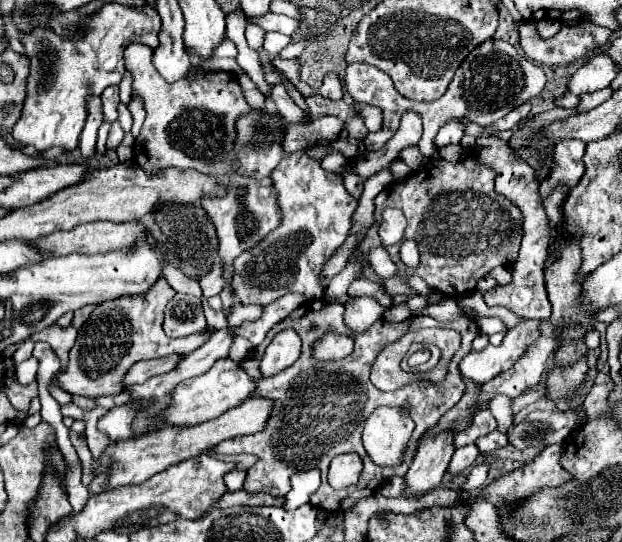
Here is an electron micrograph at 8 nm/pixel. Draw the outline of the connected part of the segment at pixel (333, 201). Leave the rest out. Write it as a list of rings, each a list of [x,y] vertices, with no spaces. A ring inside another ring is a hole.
[[[303,152],[283,158],[271,173],[271,179],[283,216],[281,224],[255,248],[237,256],[229,288],[243,306],[265,306],[289,292],[303,292],[307,300],[319,300],[323,298],[319,284],[321,266],[345,242],[357,200],[345,190],[341,176],[323,170],[317,160],[311,160]]]

